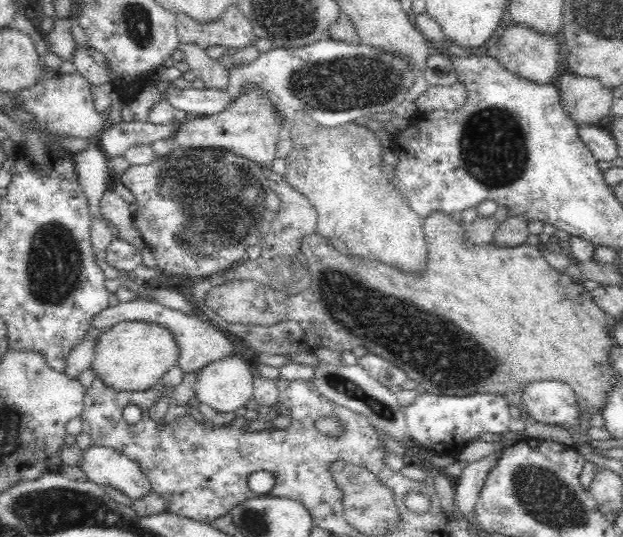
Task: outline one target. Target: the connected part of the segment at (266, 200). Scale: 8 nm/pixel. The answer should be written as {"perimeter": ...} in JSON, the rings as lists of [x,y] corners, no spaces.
{"perimeter":[[[175,147],[170,153],[164,156],[157,156],[146,165],[130,165],[123,173],[116,178],[117,182],[126,186],[135,197],[134,204],[134,221],[138,231],[146,242],[146,246],[150,246],[156,258],[157,268],[164,275],[181,275],[182,277],[206,278],[210,275],[224,272],[224,269],[238,264],[241,259],[246,256],[246,250],[254,245],[259,245],[260,240],[268,233],[271,221],[280,211],[281,201],[278,194],[270,187],[269,179],[265,174],[263,167],[255,161],[250,161],[241,155],[236,155],[231,151],[223,148],[178,148]]]}

